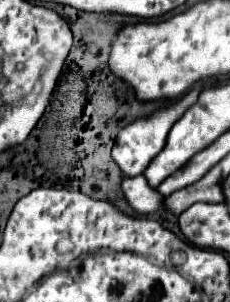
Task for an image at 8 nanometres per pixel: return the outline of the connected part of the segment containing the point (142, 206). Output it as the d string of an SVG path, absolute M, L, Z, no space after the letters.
M143 175L125 177L121 181L121 191L123 191L123 197L127 199L127 203L137 213L153 213L153 211L161 209L163 197L155 189L147 187L147 181Z

